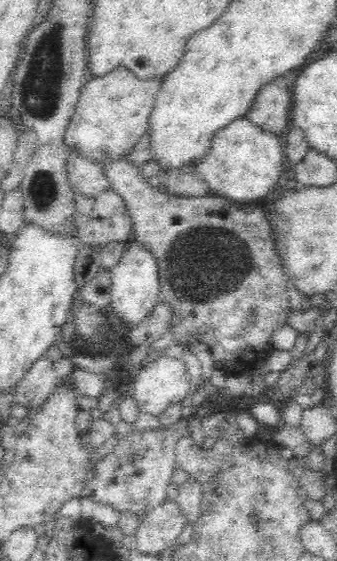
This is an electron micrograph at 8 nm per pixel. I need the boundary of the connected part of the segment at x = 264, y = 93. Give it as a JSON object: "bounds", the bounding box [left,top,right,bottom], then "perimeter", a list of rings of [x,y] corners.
{"bounds":[245,75,291,132],"perimeter":[[[276,75],[260,85],[245,117],[264,131],[280,132],[290,120],[291,98],[287,80],[283,75]]]}

